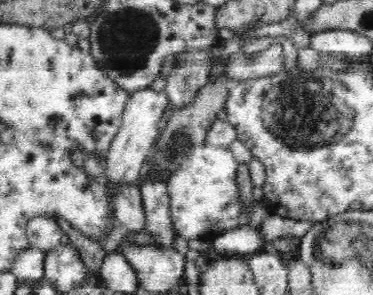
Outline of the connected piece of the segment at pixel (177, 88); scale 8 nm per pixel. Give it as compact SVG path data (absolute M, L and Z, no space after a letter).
M212 50L180 52L176 56L176 66L166 78L164 91L169 97L172 111L187 106L202 89L206 82L210 82Z

